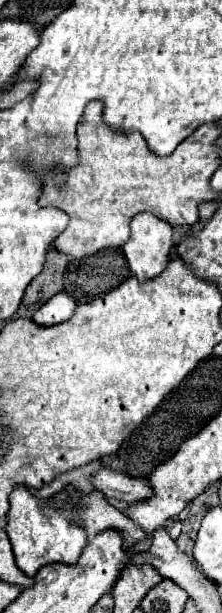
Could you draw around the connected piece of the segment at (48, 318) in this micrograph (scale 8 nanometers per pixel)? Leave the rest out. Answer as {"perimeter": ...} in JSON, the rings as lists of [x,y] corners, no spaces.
{"perimeter":[[[58,292],[34,314],[32,320],[42,326],[54,326],[68,320],[76,312],[76,308],[78,308],[78,302],[68,292]]]}

